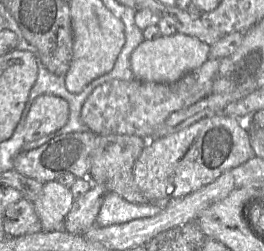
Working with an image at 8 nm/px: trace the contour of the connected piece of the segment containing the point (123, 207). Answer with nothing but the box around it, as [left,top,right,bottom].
[95,192,163,227]

